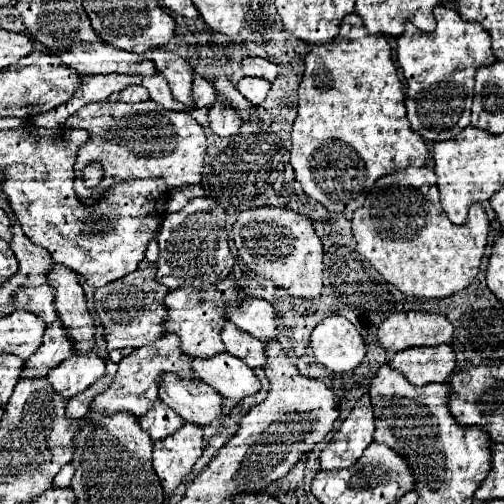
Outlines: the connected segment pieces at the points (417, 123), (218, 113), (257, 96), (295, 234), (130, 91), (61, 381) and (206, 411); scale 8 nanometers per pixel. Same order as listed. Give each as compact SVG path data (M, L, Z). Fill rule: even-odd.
M438 5L434 9L436 17L436 31L422 33L420 29L414 29L414 25L406 23L406 31L402 37L398 37L398 65L406 79L406 109L410 127L414 133L422 135L426 141L438 143L448 141L460 135L464 127L470 125L470 107L474 97L474 75L482 65L492 65L496 61L492 53L492 41L490 35L482 29L482 25L462 21L458 11L446 5Z
M216 101L210 111L210 129L218 135L218 137L232 137L238 133L242 119L238 117L238 113L234 113L234 109L230 109L228 103L224 101Z
M242 77L240 83L236 85L236 89L238 89L252 105L260 105L260 103L266 99L266 93L270 91L270 81L258 79L258 77Z
M256 207L238 213L234 223L234 243L240 259L258 275L274 281L292 297L314 299L322 291L322 241L306 215L286 207Z
M132 85L126 91L122 89L122 91L118 91L110 97L110 101L124 101L124 103L140 103L140 101L146 101L146 99L150 99L148 91L144 87L138 87L138 85Z
M76 353L58 367L54 367L48 375L48 381L58 395L62 395L64 399L72 399L74 395L94 385L96 379L104 375L104 371L106 371L106 363L94 353L92 355Z
M166 373L166 377L158 379L158 399L172 407L186 423L206 427L220 417L222 395L198 379L182 379Z

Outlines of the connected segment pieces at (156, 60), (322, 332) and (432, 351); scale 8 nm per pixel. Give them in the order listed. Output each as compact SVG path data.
M152 49L144 53L146 59L150 59L156 65L156 71L162 73L168 81L168 87L172 91L172 97L186 105L186 109L194 109L192 99L192 77L194 71L188 61L180 59L176 53L170 53L166 49Z
M330 315L322 319L314 327L310 341L316 363L338 373L356 369L366 355L362 335L346 317L340 315Z
M450 345L410 347L398 351L388 365L404 373L412 385L422 387L428 383L444 383L456 367L456 357Z

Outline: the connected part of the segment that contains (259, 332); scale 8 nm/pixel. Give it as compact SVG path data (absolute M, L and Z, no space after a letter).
M244 297L242 305L232 311L226 311L226 319L244 329L246 333L258 337L260 341L276 339L274 307L264 299Z

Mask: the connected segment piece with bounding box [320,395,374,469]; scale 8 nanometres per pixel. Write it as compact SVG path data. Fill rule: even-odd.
M362 395L350 415L344 419L342 427L334 433L332 441L320 453L322 469L346 469L352 467L372 443L374 435L374 415L370 397Z

